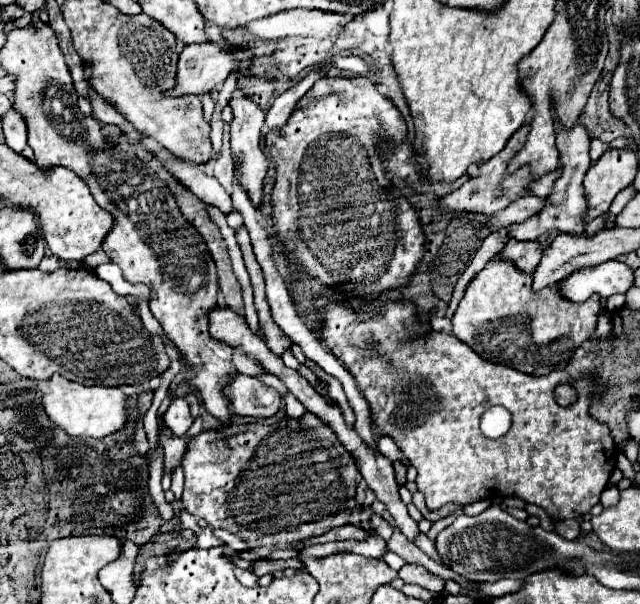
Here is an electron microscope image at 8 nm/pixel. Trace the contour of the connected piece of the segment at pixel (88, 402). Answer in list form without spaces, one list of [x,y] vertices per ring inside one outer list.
[[[60,375],[50,377],[48,389],[42,393],[42,407],[46,415],[72,437],[100,439],[122,429],[126,421],[126,403],[128,395],[120,387],[86,387],[80,383],[72,383]]]

